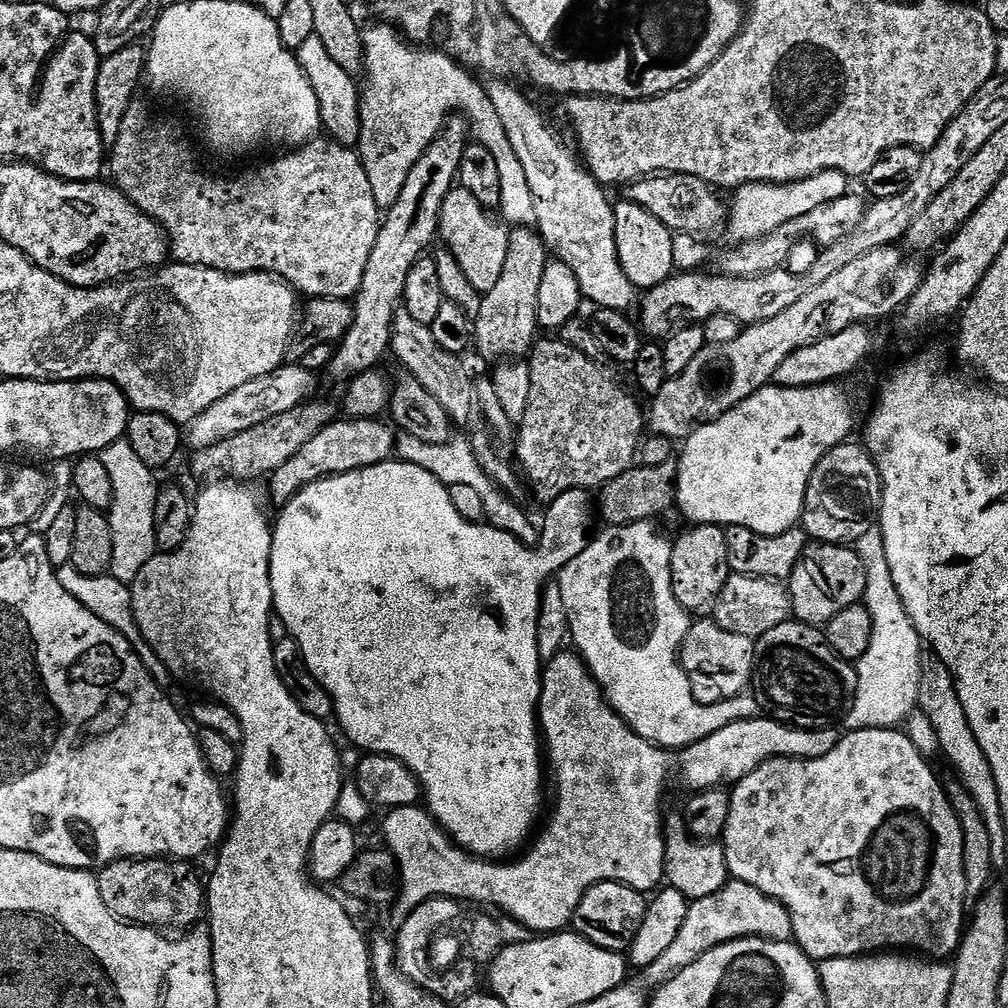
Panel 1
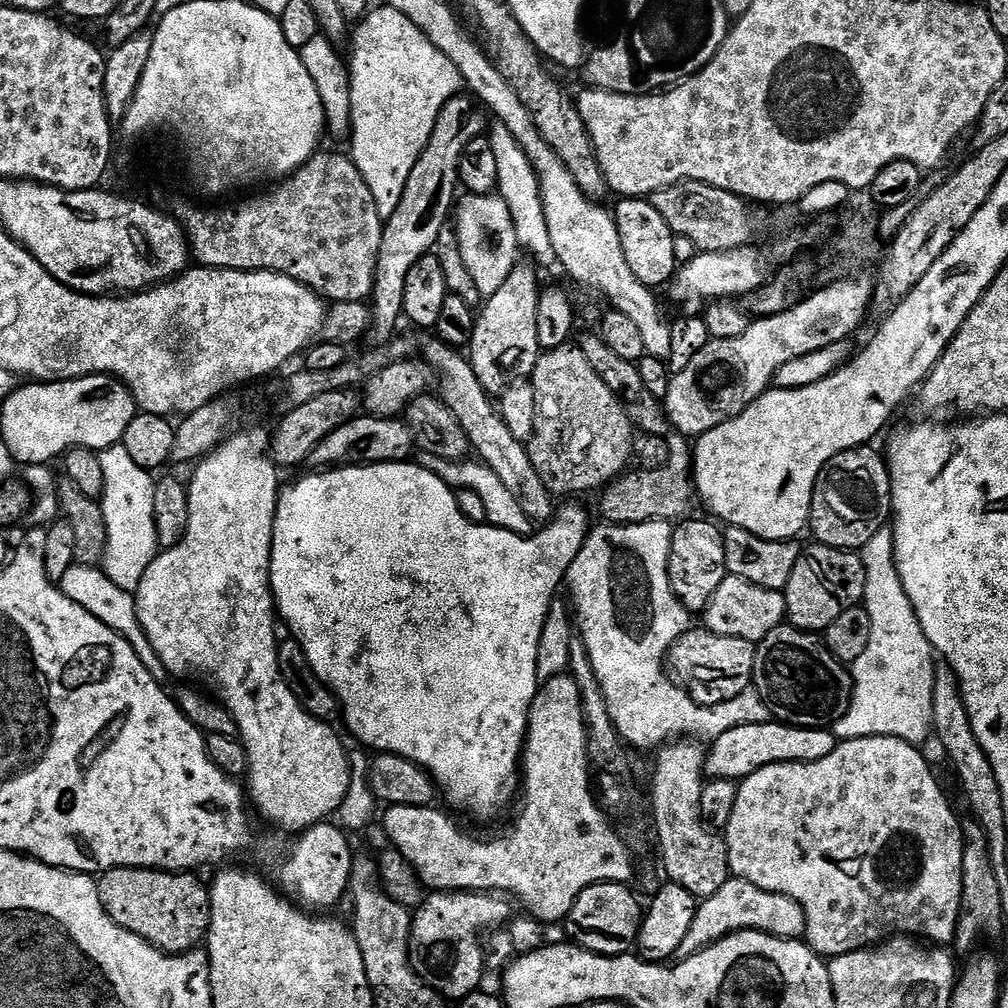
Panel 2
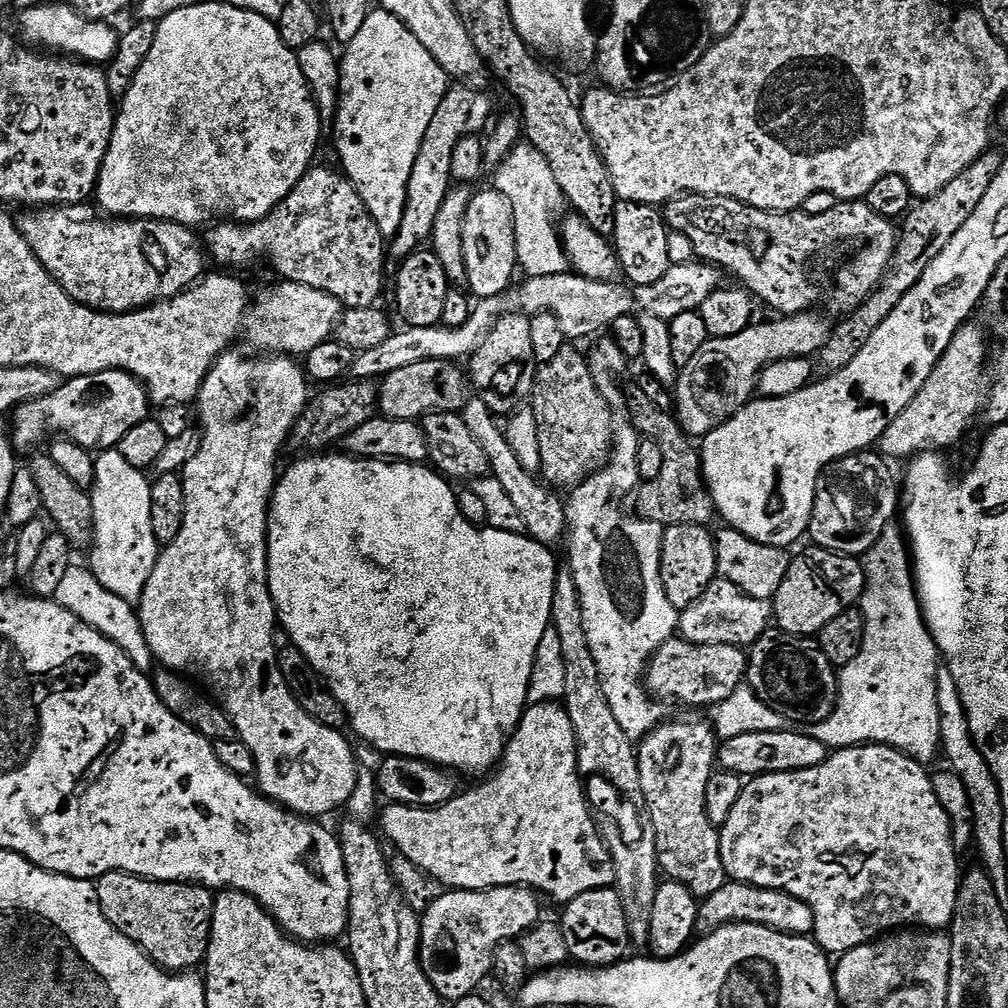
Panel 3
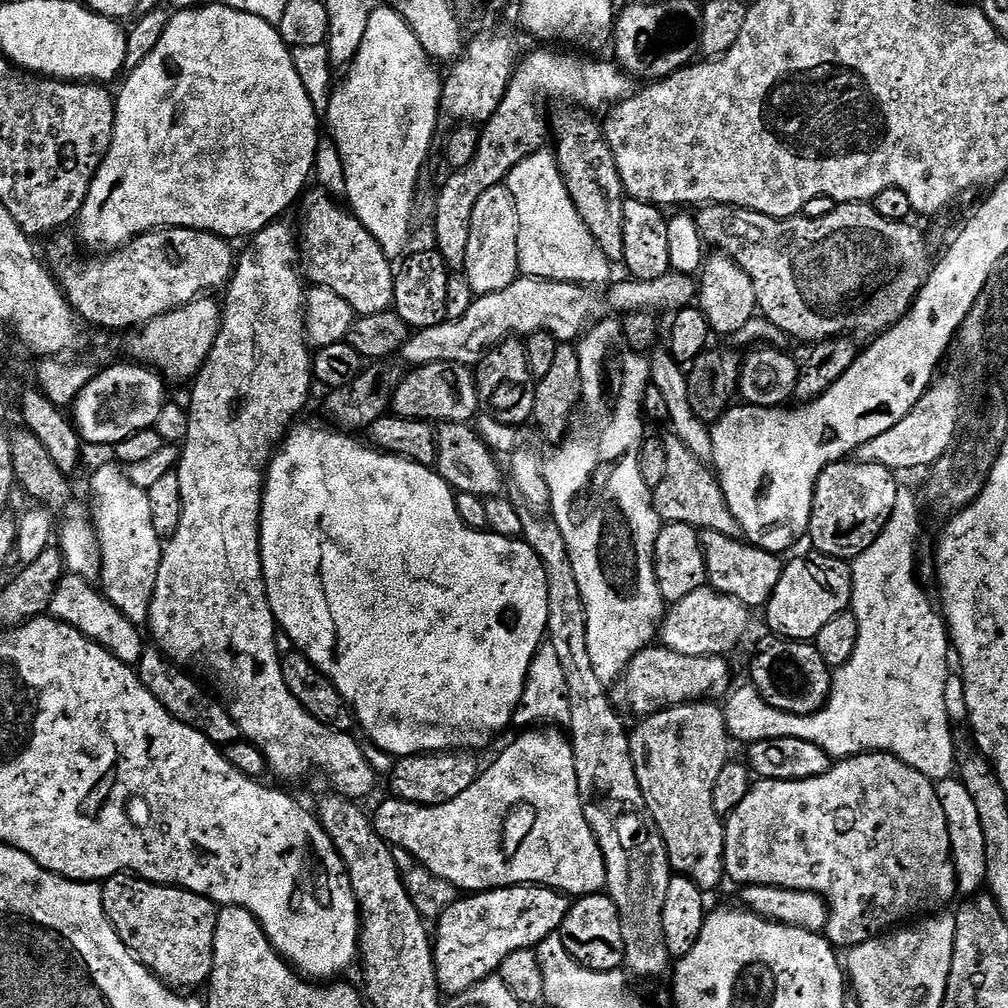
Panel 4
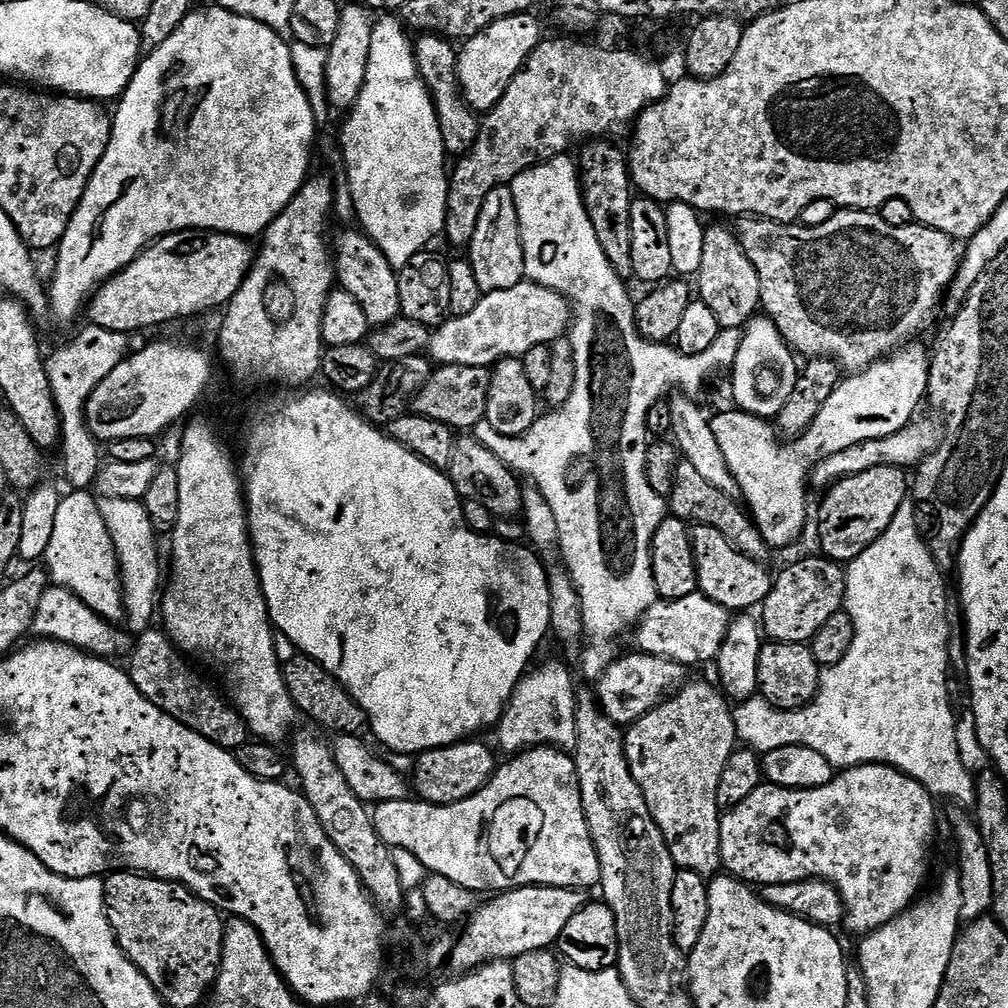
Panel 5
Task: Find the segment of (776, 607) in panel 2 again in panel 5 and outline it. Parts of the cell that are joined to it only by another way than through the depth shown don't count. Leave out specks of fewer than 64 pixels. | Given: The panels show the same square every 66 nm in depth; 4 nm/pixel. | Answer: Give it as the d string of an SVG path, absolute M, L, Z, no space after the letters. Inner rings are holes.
M699 590L677 600L657 599L635 625L635 647L651 656L664 656L675 664L685 666L704 664L707 660L712 662L717 659L723 640L727 636L729 623L728 609L718 606L718 602L706 598Z

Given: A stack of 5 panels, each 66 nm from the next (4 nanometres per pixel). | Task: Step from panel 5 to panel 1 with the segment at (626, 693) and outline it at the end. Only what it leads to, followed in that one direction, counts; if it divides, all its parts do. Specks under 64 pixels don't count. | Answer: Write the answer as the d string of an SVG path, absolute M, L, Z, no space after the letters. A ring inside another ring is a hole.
M700 618L691 625L679 663L683 664L684 674L690 678L690 690L698 703L720 703L741 695L751 685L752 670L756 666L756 640L722 630L715 619Z

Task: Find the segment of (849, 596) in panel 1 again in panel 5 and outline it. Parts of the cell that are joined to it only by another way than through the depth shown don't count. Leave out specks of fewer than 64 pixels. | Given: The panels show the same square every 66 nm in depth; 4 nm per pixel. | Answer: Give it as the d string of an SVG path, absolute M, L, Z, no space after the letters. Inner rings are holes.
M823 555L796 560L773 579L772 589L762 605L762 632L769 641L808 644L828 621L830 614L844 607L846 572L837 561Z

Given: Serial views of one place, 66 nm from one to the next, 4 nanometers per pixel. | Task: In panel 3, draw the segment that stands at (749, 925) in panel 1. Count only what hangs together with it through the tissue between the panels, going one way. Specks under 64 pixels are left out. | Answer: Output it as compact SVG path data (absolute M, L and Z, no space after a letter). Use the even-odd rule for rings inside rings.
M726 882L722 890L703 897L700 913L696 919L697 933L707 934L724 928L727 924L757 924L772 928L775 932L785 932L791 936L813 935L814 914L806 902L794 898L785 892L759 888L753 884Z

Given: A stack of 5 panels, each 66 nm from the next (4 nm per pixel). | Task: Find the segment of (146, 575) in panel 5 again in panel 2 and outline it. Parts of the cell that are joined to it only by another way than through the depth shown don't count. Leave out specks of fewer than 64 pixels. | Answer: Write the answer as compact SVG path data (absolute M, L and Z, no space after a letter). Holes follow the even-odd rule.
M123 443L103 449L98 458L103 476L103 494L99 506L107 530L107 542L100 569L109 576L119 576L118 574L139 576L149 568L150 562L156 558L160 548L154 518L155 479L152 480L151 473L137 466L126 452Z

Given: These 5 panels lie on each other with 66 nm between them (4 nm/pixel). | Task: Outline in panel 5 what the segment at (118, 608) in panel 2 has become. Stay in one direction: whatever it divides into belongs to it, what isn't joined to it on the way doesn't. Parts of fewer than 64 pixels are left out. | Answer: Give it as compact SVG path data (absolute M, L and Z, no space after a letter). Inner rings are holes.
M51 585L44 592L32 623L32 632L35 637L72 644L83 649L89 655L103 656L111 660L120 658L116 656L127 657L131 653L134 643L133 637L125 629L102 619L72 591L56 585Z

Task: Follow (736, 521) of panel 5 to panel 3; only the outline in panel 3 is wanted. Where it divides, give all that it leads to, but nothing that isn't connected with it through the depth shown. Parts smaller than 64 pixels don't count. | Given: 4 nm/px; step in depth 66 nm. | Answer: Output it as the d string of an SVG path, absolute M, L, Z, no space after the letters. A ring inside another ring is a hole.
M640 388L627 389L627 408L627 423L631 424L641 437L658 442L659 448L662 449L662 470L658 473L658 478L643 481L634 493L635 515L642 520L658 522L665 526L711 525L711 520L715 521L718 513L712 495L708 493L708 483L704 481L700 449L694 443L693 437L684 431L679 420L669 409L667 412L650 393L643 392Z

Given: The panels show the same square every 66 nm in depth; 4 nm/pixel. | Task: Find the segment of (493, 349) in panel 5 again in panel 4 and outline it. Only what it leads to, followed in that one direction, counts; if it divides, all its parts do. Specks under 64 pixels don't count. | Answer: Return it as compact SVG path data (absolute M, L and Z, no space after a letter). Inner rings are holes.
M669 270L662 278L624 278L621 284L614 284L607 289L607 304L596 293L599 291L583 284L539 280L536 276L521 275L513 284L506 286L506 290L476 296L470 310L466 310L460 320L447 319L438 326L413 331L402 349L403 363L419 366L434 362L458 362L476 366L497 344L515 336L526 338L531 332L548 332L561 342L576 342L593 322L599 321L607 313L604 312L607 308L612 314L642 311L655 313L656 308L679 310L689 307L698 296L697 281L691 275L673 270Z

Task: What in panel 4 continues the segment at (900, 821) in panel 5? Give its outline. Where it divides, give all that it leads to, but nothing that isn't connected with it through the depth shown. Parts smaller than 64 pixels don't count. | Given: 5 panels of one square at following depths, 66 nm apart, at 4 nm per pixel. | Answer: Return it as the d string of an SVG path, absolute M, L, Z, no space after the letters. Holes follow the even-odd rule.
M863 752L857 756L845 756L837 759L826 774L805 780L757 779L750 794L746 794L746 798L738 805L738 810L734 810L724 820L724 874L729 881L733 880L739 886L765 884L799 892L817 892L828 904L826 935L829 942L840 950L851 950L862 942L876 939L885 930L904 922L899 920L906 919L911 908L916 908L935 896L940 900L948 900L958 892L956 871L952 865L950 830L946 826L946 814L942 810L935 783L926 778L926 774L914 770L914 766L906 766L906 762L889 752Z

